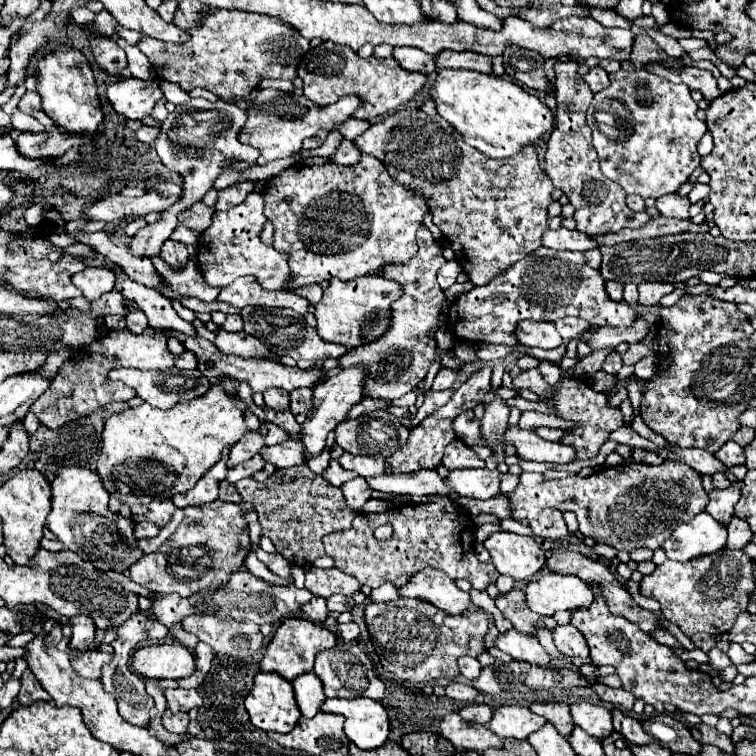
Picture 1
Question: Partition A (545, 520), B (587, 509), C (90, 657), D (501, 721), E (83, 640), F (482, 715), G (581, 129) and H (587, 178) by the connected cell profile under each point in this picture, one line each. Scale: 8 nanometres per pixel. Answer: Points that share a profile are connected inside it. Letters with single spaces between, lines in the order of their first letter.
A
B
C
D
E
F
G H

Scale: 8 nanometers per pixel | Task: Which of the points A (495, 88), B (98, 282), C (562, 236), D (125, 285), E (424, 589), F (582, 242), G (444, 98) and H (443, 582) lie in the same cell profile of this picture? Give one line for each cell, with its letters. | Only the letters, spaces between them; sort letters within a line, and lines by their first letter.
A G
B
C F
D
E H

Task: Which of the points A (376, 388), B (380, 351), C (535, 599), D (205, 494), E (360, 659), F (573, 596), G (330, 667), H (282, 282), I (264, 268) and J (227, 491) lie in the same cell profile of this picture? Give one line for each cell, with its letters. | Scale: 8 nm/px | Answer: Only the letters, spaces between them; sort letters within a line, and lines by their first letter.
A B
C F
D
E G
H I
J

